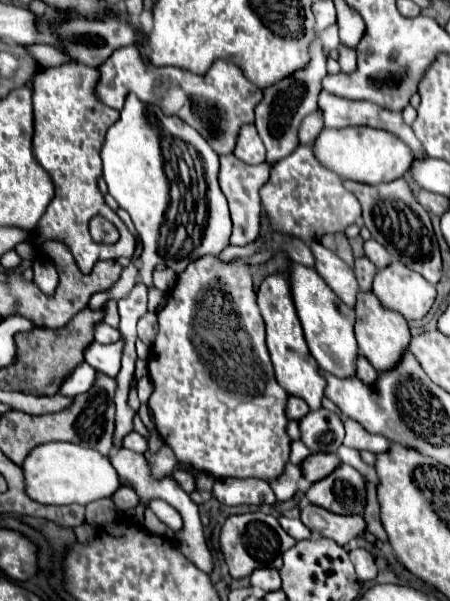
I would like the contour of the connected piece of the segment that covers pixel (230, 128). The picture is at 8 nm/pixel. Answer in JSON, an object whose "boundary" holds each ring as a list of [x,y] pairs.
{"boundary":[[[127,46],[115,50],[97,70],[99,82],[95,84],[95,96],[105,106],[121,110],[125,96],[135,92],[139,100],[161,106],[165,114],[175,114],[201,132],[217,154],[233,152],[239,128],[253,122],[253,108],[263,98],[263,92],[251,84],[235,64],[225,60],[217,60],[207,74],[197,76],[181,68],[155,68],[153,64],[143,64],[137,48]]]}

